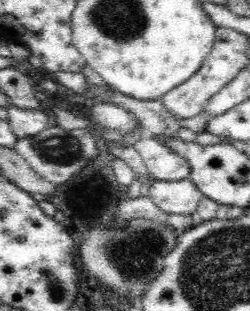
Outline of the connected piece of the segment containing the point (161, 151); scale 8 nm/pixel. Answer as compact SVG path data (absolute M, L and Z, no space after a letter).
M145 134L134 143L135 150L141 155L153 178L162 181L176 181L190 178L189 163L175 154L158 139Z

